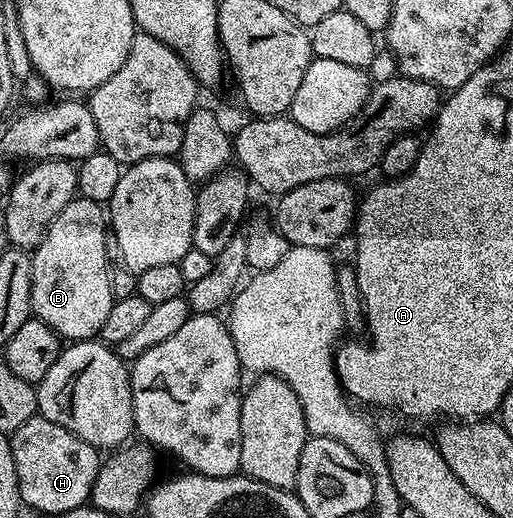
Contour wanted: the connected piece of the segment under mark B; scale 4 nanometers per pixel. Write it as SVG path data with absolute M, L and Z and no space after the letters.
M76 197L61 209L61 213L57 213L45 237L34 248L31 255L31 314L49 325L49 329L59 334L60 340L91 341L98 336L101 325L105 325L105 317L109 317L113 302L107 247L109 251L109 219L104 208L88 199Z

